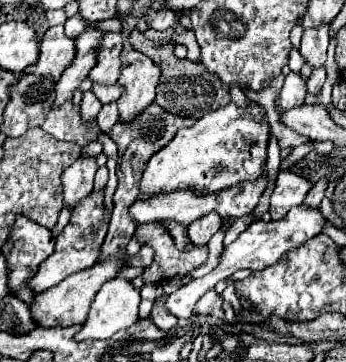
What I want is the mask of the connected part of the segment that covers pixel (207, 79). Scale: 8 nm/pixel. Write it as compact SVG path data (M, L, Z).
M137 28L131 32L129 40L139 52L147 54L161 68L161 82L157 86L155 102L161 108L165 108L167 112L173 112L177 116L187 116L187 118L201 118L201 116L225 106L231 100L229 88L225 84L221 84L221 80L217 80L217 76L213 76L201 62L179 60L173 54L173 50L175 50L173 40L147 40L143 36L143 32L139 32Z

